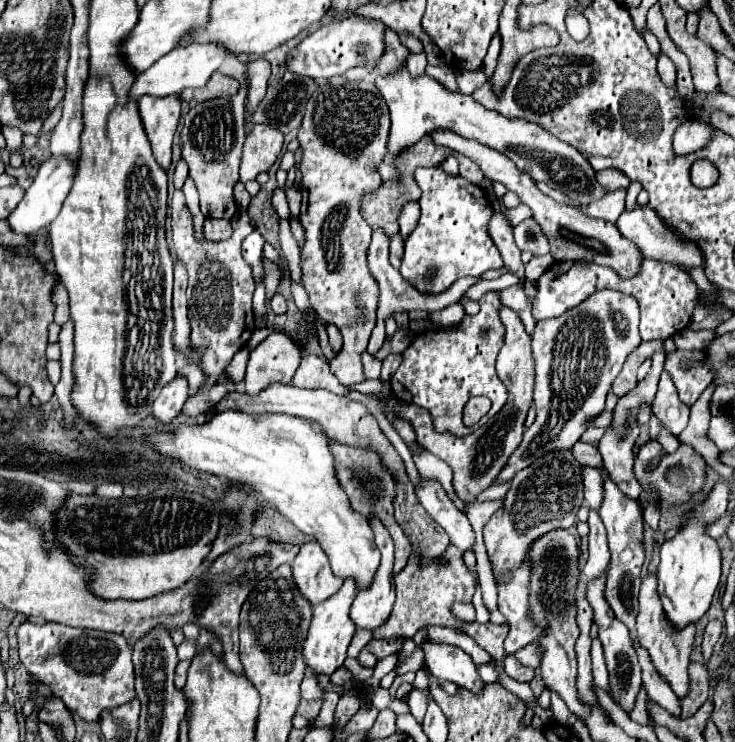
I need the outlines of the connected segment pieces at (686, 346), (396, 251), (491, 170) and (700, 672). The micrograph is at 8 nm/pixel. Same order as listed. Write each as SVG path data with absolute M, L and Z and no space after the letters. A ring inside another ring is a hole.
M685 328L673 336L673 340L678 349L682 350L702 350L705 349L711 340L716 338L714 329L692 331Z
M401 234L391 236L391 266L399 268L403 260L403 238Z
M435 130L431 132L431 138L435 144L441 144L441 146L447 146L463 156L469 156L475 164L479 164L479 168L483 170L485 178L489 180L497 180L501 184L505 184L507 190L513 190L519 200L531 208L533 216L537 218L537 222L543 226L543 232L545 236L549 238L549 244L551 244L551 256L557 260L557 262L563 262L563 260L585 260L585 262L595 262L595 264L603 264L603 266L611 266L621 278L631 278L635 276L635 272L639 270L639 264L641 264L641 254L637 250L635 244L627 242L615 224L611 222L605 222L605 220L595 220L595 218L587 218L579 208L573 208L573 206L565 206L565 204L559 204L555 202L553 198L545 196L537 186L535 182L531 180L531 176L523 174L523 170L519 170L509 158L503 158L503 154L499 154L497 150L491 150L475 140L467 140L451 130ZM597 242L603 246L603 250L597 250Z
M691 660L689 664L689 694L681 700L681 718L693 716L709 698L709 674L703 664Z

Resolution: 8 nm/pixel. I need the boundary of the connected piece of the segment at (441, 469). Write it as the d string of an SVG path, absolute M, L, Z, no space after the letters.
M419 448L417 454L413 454L413 460L415 460L415 466L417 466L417 470L421 472L421 476L439 480L439 482L443 484L443 488L445 488L447 495L453 500L455 506L459 506L461 511L465 513L466 505L457 498L452 485L453 474L451 474L451 468L449 468L443 460L431 456L431 454L429 454L427 450L423 450L423 448Z

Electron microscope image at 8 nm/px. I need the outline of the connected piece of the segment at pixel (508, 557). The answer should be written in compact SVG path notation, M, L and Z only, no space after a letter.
M571 450L549 452L537 458L531 466L517 472L511 480L511 488L505 496L503 510L497 510L485 524L485 546L493 574L511 574L531 542L541 534L555 528L571 528L577 520L577 510L583 502L583 476L581 464L573 460Z

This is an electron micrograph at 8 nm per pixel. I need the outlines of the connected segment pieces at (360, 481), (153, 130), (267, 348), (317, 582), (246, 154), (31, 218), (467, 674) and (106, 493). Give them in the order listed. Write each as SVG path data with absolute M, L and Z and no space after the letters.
M331 442L331 452L335 456L335 468L337 468L337 474L339 474L339 482L345 488L351 506L363 516L375 514L387 526L387 530L393 538L393 544L395 544L395 568L393 568L393 572L399 572L401 568L405 568L405 564L411 556L411 544L409 544L407 536L403 534L401 526L393 518L395 484L393 484L391 474L387 474L387 470L381 466L379 456L371 450L361 450L361 448L351 448L351 446Z
M145 94L145 98L139 98L139 112L155 160L167 170L172 159L173 136L181 116L181 98L177 94L167 98L151 98Z
M271 332L249 356L245 392L257 394L273 382L291 384L299 368L299 358L299 346L295 346L287 334Z
M315 540L301 546L291 566L295 584L299 586L301 594L311 602L311 606L327 600L343 584L343 580L331 572L327 554L323 554L323 548Z
M255 124L244 143L239 180L245 183L262 172L268 172L277 160L284 140L284 135L273 126Z
M51 156L47 162L41 164L35 182L27 188L23 200L17 204L15 212L9 214L7 222L11 226L11 230L15 234L23 234L23 236L31 236L37 234L41 228L47 228L59 214L63 200L67 198L71 186L73 186L73 176L75 176L75 168L71 162L67 162L65 158L55 158Z
M425 638L421 650L425 654L425 664L429 666L431 674L441 682L449 680L471 692L479 692L483 688L483 682L477 676L471 656L465 654L461 648L449 644L437 644Z
M105 482L95 486L95 496L97 498L119 498L123 492L123 486L117 482Z

